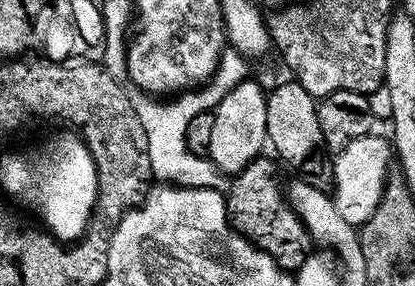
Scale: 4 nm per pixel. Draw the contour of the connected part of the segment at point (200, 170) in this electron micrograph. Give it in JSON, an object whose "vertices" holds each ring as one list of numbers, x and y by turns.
{"vertices":[[230,45,224,46,219,64,210,80,192,91,185,91,175,98,161,103,159,99,143,95,134,102,135,112,141,119,149,140,149,159,152,176,161,183,185,186,187,189,215,189,224,192,228,186,226,176,210,161,210,158,195,156,185,143,185,132,190,119,201,113,212,112,217,103,240,81,248,78,248,62]]}

